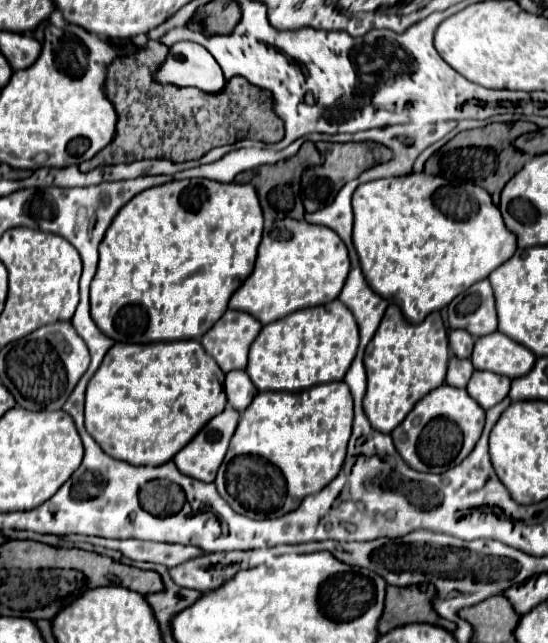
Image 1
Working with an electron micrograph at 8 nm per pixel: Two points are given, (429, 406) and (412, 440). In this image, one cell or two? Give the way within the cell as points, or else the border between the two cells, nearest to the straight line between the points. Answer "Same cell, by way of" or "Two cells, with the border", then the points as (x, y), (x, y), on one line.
Same cell, by way of (422, 423)

